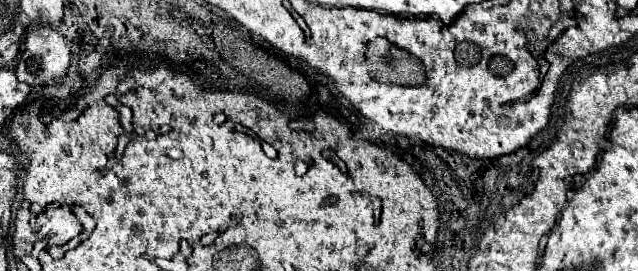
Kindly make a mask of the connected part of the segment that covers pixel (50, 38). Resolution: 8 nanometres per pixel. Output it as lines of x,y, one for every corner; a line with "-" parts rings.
36,27
28,31
24,47
16,67
18,81
28,85
62,83
70,63
70,47
58,31
52,27

